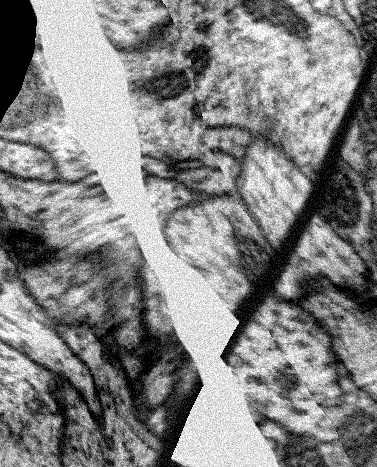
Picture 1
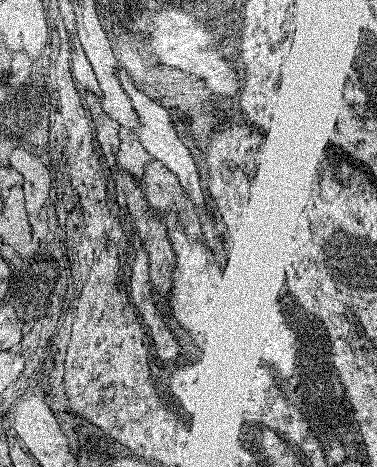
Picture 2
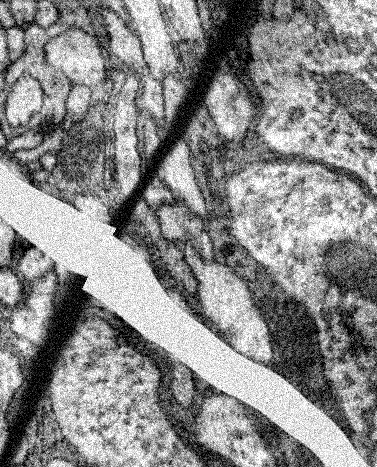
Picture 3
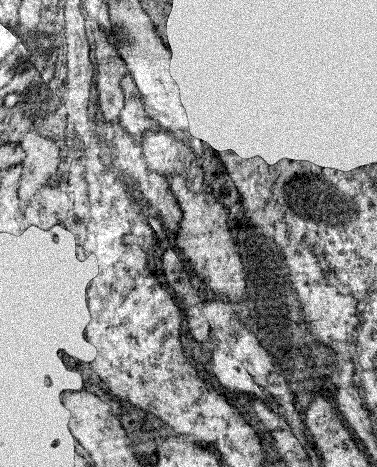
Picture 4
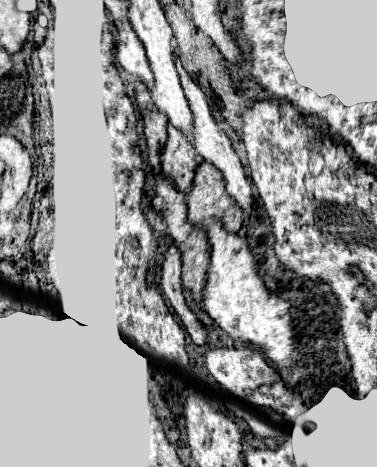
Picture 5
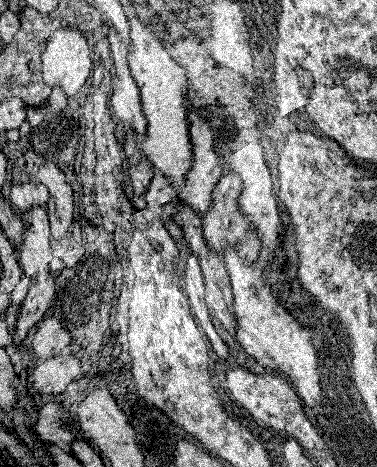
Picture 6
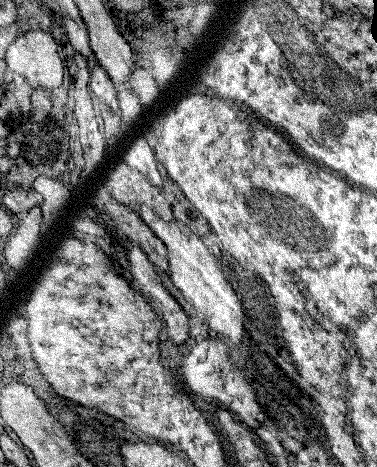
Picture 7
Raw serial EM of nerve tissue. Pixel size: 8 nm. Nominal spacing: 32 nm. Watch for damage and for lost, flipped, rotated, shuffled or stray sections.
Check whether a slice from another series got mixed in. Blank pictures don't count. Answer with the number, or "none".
1

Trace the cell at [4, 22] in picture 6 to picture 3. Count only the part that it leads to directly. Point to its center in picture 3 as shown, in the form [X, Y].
[15, 34]

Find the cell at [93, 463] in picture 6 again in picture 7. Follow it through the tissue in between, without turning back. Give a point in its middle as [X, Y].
[15, 454]

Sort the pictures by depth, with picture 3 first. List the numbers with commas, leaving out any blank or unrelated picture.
3, 4, 7, 2, 5, 6

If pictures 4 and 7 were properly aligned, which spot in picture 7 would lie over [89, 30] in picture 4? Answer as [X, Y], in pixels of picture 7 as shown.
[97, 107]

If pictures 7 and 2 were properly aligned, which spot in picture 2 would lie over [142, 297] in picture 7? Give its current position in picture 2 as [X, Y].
[136, 312]

